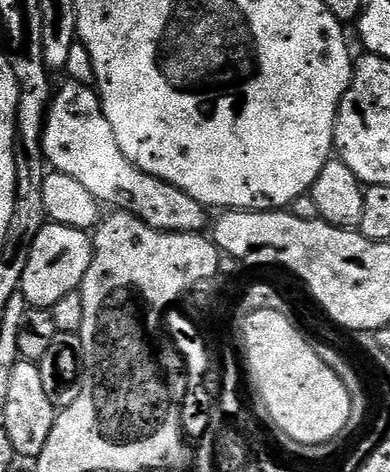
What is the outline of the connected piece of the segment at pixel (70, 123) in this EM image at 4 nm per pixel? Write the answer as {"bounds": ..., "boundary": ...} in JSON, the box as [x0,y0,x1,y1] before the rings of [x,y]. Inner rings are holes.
{"bounds":[44,82,205,233],"boundary":[[[75,82],[65,85],[61,92],[59,89],[53,95],[52,103],[48,105],[44,121],[45,161],[55,171],[74,178],[74,182],[82,182],[101,205],[108,207],[109,204],[109,209],[129,212],[154,230],[203,233],[205,205],[178,190],[178,186],[143,172],[122,154],[122,146],[118,146],[118,138],[114,138],[114,130],[104,117],[99,91]]]}

